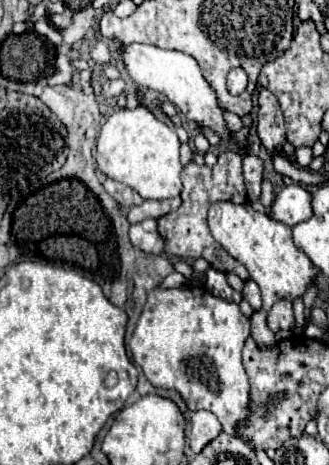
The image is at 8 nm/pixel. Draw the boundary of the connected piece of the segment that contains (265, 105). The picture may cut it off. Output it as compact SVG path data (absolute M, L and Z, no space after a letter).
M260 89L260 97L258 97L258 137L262 141L262 145L266 147L266 151L276 157L278 151L282 149L282 145L286 143L286 125L284 125L284 117L278 105L278 99L268 91L268 89Z

